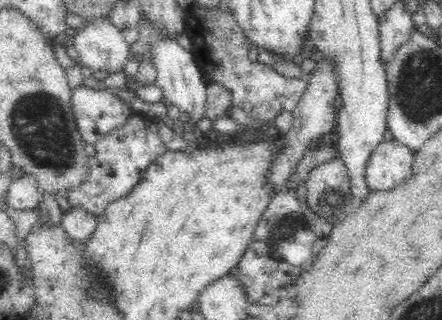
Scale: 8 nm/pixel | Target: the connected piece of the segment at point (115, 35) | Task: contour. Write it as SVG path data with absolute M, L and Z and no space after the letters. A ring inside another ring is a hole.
M108 18L86 21L84 28L76 31L74 48L78 52L79 64L93 71L124 72L130 60L130 46Z

